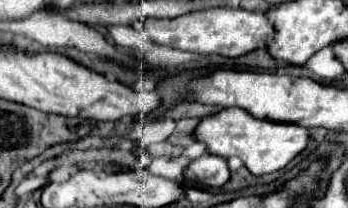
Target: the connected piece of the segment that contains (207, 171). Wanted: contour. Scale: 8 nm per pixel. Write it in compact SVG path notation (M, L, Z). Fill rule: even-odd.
M202 154L200 158L196 158L188 164L188 168L184 170L184 178L188 182L200 184L200 186L220 188L228 182L230 170L228 170L224 158L212 156L212 154Z

